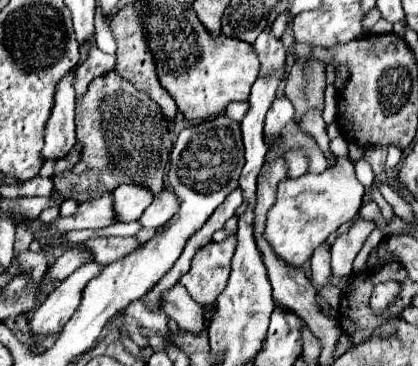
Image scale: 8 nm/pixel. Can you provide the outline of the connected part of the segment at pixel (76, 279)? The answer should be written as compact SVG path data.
M88 262L86 266L80 266L74 274L70 274L70 278L62 280L62 284L50 296L46 296L44 304L40 304L32 312L30 332L40 338L60 332L64 324L72 318L74 310L78 308L86 282L96 274L100 274L100 270L102 270L102 264Z

